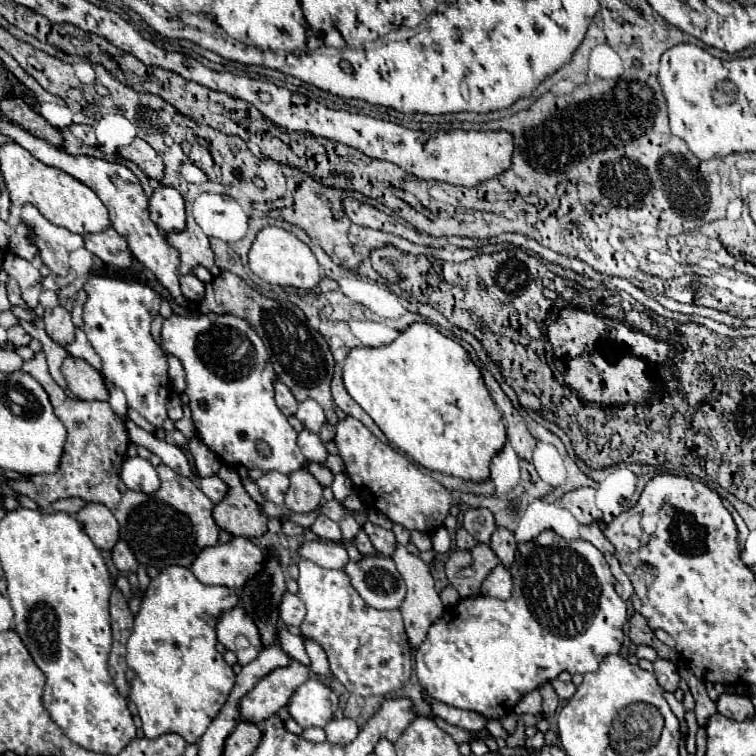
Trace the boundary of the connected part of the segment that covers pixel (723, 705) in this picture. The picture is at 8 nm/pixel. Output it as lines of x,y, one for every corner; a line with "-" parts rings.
721,694
717,700
717,712
731,718
731,720
747,720
755,714
755,706
751,704
751,700
747,696
739,696
739,694

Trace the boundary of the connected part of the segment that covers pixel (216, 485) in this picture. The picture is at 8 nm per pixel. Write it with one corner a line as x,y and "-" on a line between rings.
209,476
209,478
201,478
201,492
209,498
209,500
213,500
215,504
217,502
221,502
223,500
223,496
225,496
225,492
227,492
227,486
217,478
217,476

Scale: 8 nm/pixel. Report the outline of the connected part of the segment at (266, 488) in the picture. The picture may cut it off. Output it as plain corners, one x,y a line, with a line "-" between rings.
267,472
257,480
257,486
263,492
263,496
267,496
269,502
283,506
283,498
289,488
289,478
281,472

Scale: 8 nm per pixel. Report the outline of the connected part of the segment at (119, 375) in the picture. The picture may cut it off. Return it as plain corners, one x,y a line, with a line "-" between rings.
91,276
85,282
87,300
83,306
83,332
103,362
101,374
123,390
129,408
137,410
149,424
163,428
171,382
167,376
167,354
151,336
151,322
159,314
161,296
139,282
125,282
107,276

